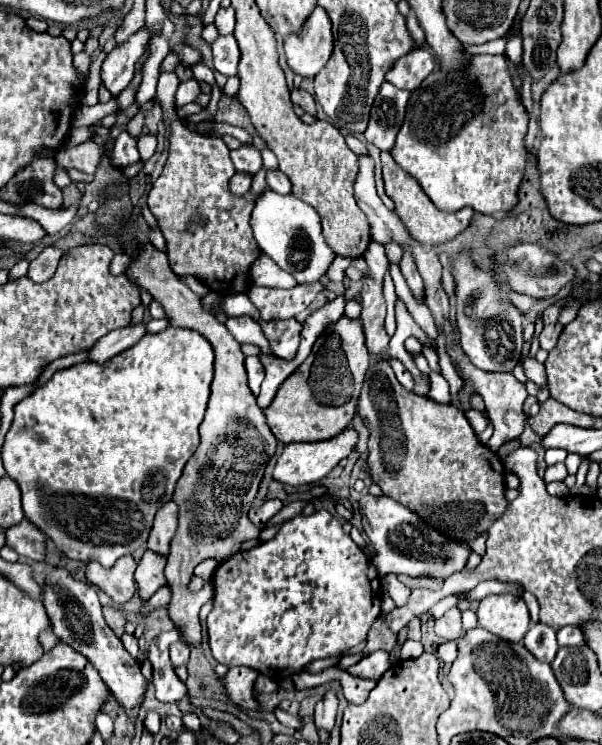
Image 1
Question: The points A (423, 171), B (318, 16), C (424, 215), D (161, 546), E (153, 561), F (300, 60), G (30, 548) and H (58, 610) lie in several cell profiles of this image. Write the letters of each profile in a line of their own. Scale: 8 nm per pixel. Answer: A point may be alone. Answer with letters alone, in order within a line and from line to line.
A
B F
C
D
E
G
H

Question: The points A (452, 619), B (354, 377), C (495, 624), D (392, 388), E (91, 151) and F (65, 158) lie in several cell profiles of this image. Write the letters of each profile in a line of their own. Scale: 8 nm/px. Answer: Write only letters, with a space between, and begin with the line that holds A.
A
B
C
D
E F

